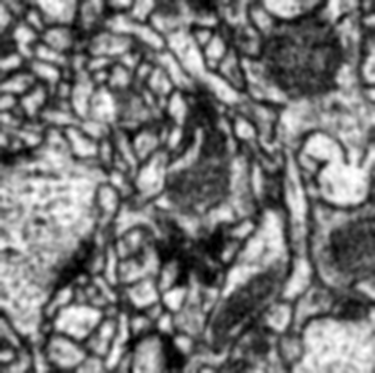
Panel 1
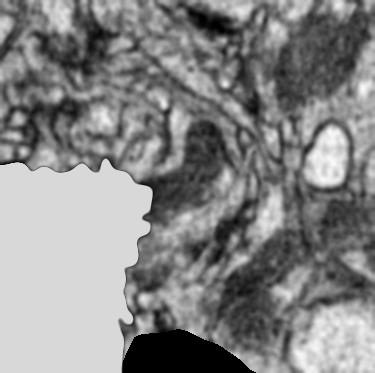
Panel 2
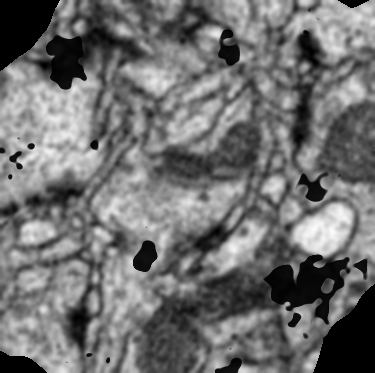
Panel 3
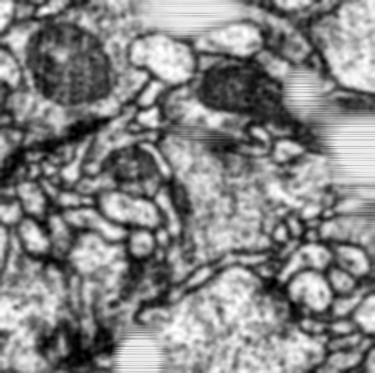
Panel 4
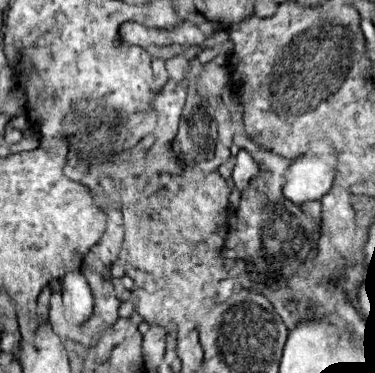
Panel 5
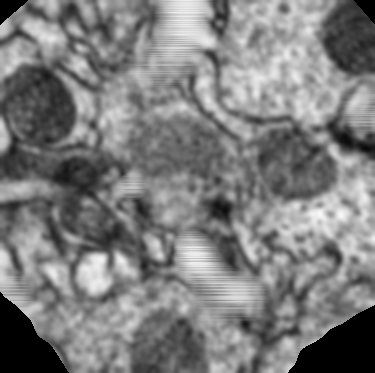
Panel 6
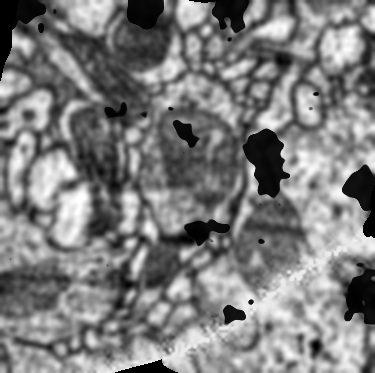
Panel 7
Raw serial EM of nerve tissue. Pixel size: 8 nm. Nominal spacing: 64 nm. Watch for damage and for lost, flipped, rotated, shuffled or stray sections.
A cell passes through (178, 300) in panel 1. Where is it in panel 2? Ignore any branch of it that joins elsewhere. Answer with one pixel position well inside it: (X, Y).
(146, 299)

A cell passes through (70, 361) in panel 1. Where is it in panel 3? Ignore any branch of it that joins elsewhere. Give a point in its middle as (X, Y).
(20, 258)

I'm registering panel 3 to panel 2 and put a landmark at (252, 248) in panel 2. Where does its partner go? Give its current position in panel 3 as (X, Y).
(202, 278)

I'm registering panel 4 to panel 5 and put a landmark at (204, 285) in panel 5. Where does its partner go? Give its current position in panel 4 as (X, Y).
(277, 162)

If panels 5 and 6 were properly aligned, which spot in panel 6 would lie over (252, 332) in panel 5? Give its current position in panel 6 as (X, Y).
(38, 111)

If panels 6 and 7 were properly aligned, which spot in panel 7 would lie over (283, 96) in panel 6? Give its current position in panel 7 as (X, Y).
(310, 196)

